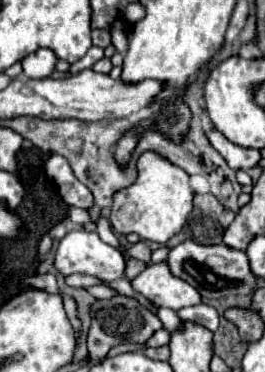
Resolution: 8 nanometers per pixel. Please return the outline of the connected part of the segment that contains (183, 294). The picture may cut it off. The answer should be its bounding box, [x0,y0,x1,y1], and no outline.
[131,263,201,311]

